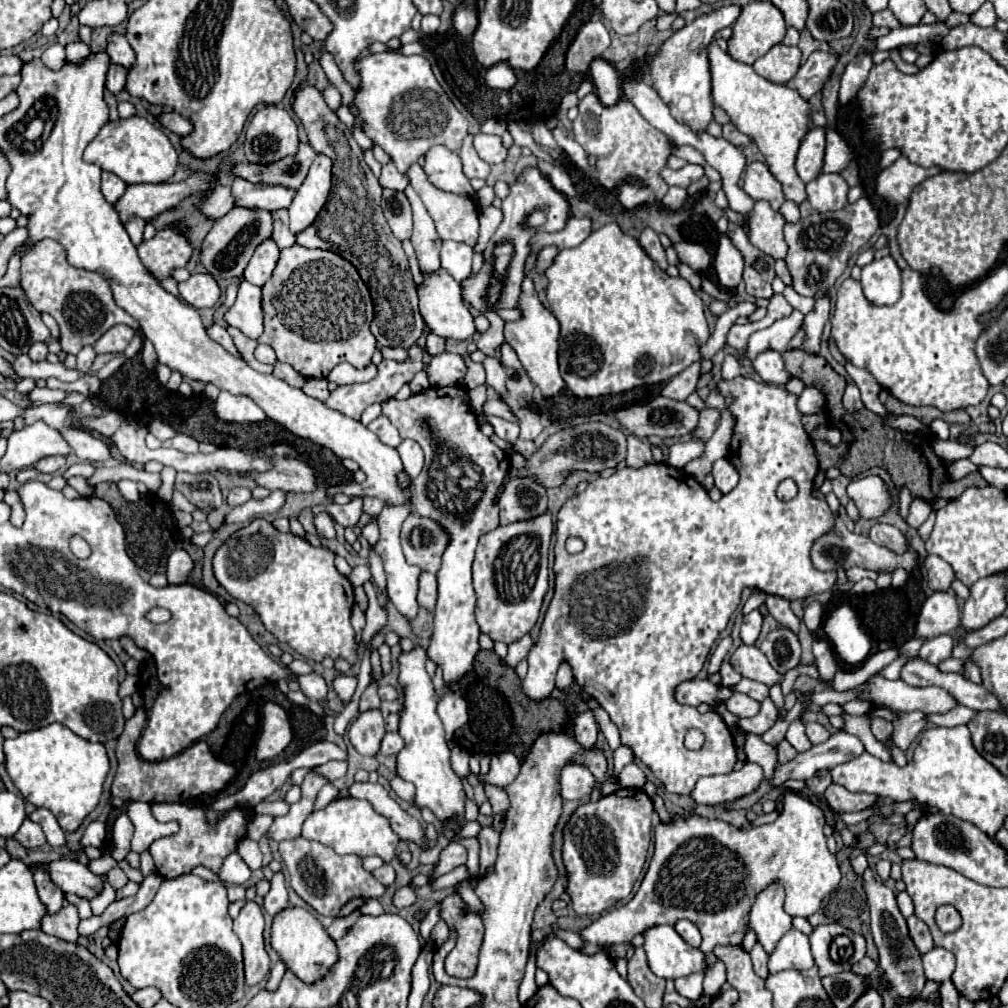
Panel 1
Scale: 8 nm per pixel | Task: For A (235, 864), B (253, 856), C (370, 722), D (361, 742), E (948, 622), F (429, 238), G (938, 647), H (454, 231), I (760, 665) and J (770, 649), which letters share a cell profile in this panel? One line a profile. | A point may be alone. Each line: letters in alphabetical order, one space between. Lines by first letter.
A
B
C D
E
F
G
H
I
J

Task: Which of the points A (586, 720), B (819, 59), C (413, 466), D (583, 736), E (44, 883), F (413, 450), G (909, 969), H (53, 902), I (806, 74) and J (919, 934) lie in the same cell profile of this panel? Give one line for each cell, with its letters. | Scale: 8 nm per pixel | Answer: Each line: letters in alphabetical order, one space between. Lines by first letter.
A D
B I
C F
E H
G
J

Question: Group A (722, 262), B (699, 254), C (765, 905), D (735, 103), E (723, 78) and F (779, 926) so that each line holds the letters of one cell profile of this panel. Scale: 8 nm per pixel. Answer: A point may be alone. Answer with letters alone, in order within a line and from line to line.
A
B
C F
D E

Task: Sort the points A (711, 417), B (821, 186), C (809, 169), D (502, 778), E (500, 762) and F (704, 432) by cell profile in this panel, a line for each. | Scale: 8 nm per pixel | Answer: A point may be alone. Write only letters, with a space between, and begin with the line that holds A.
A F
B
C
D E

